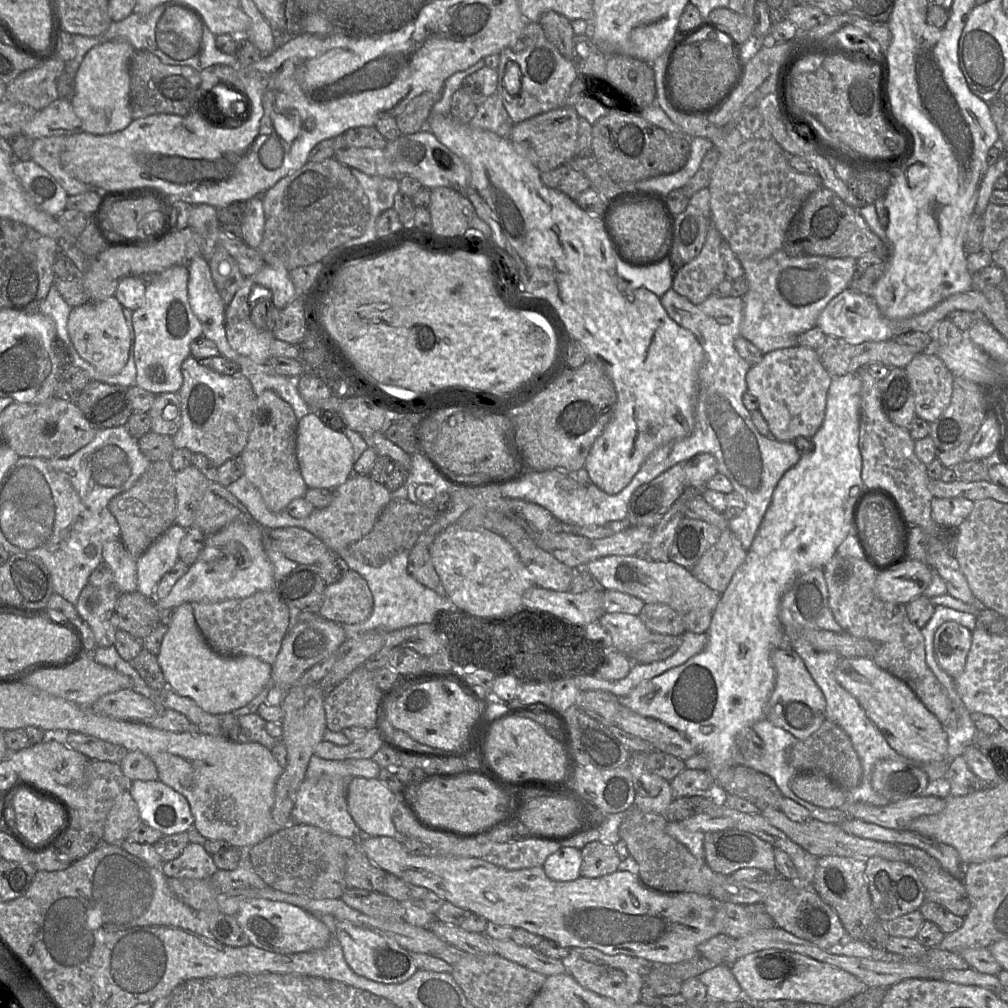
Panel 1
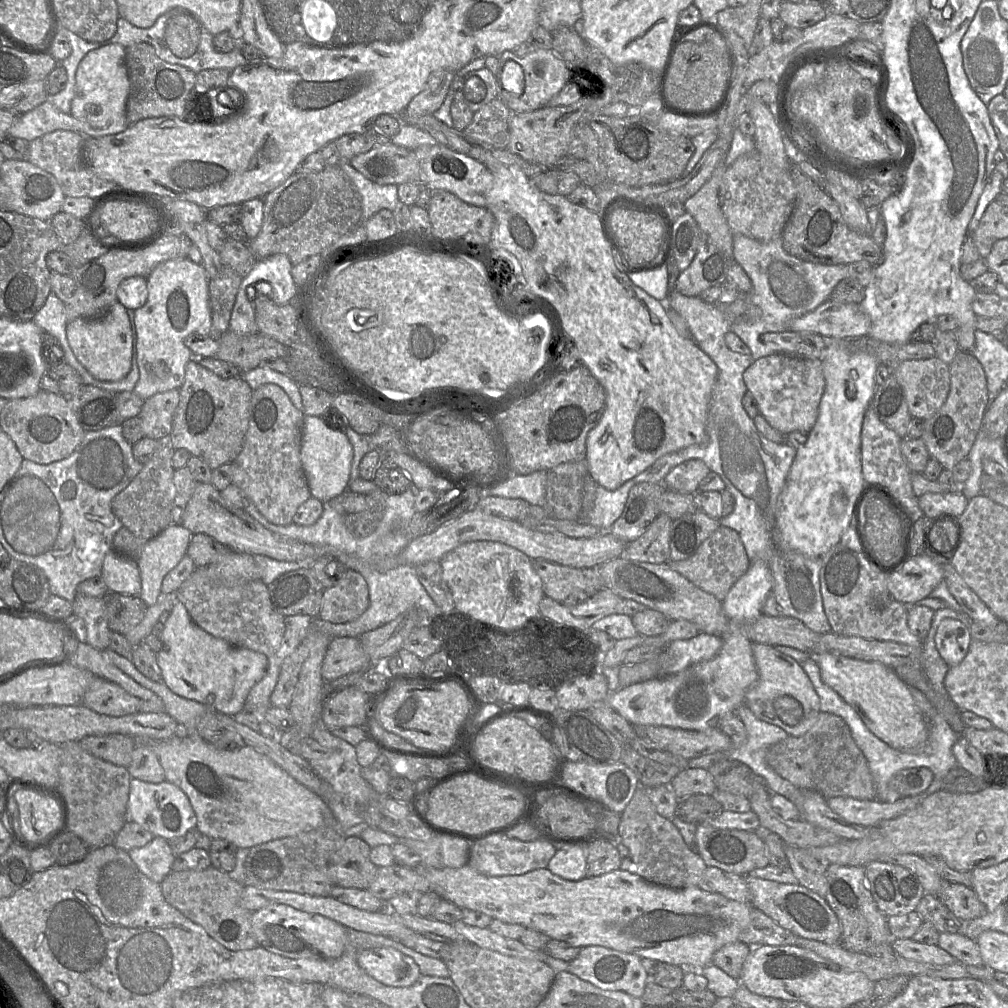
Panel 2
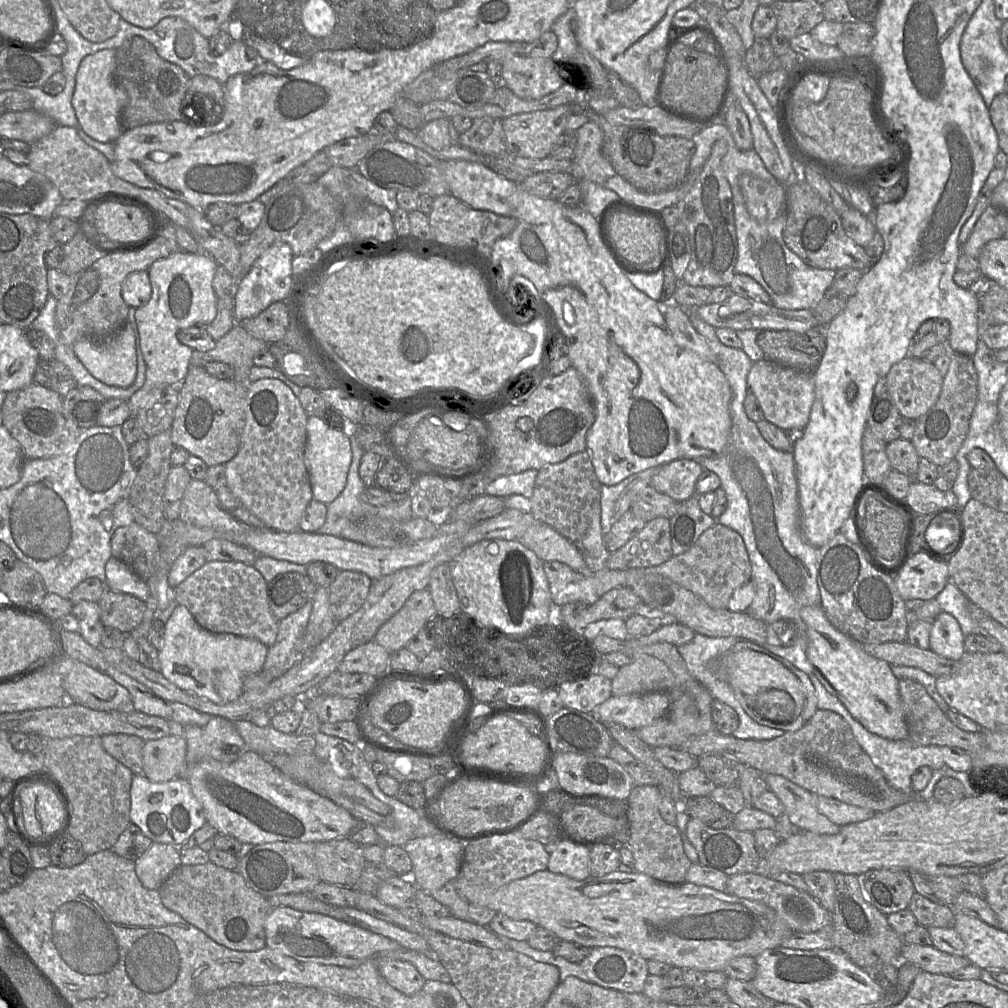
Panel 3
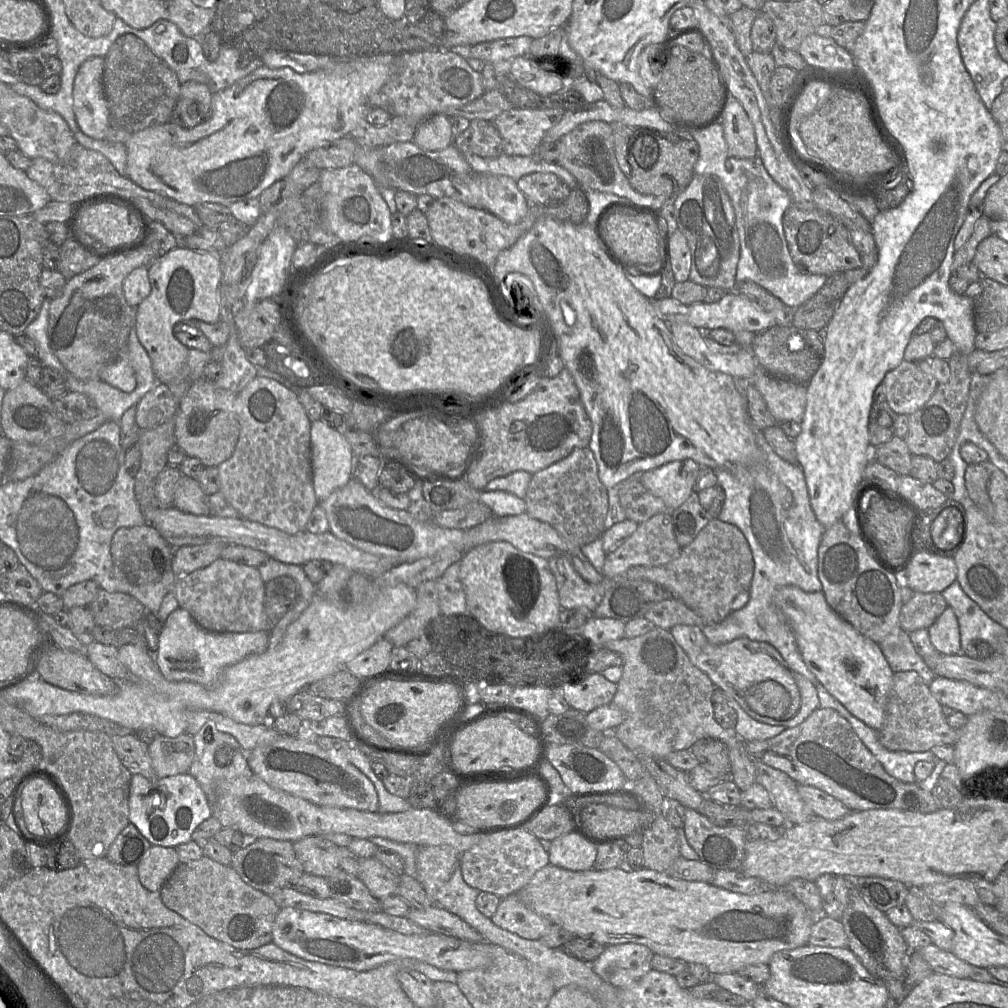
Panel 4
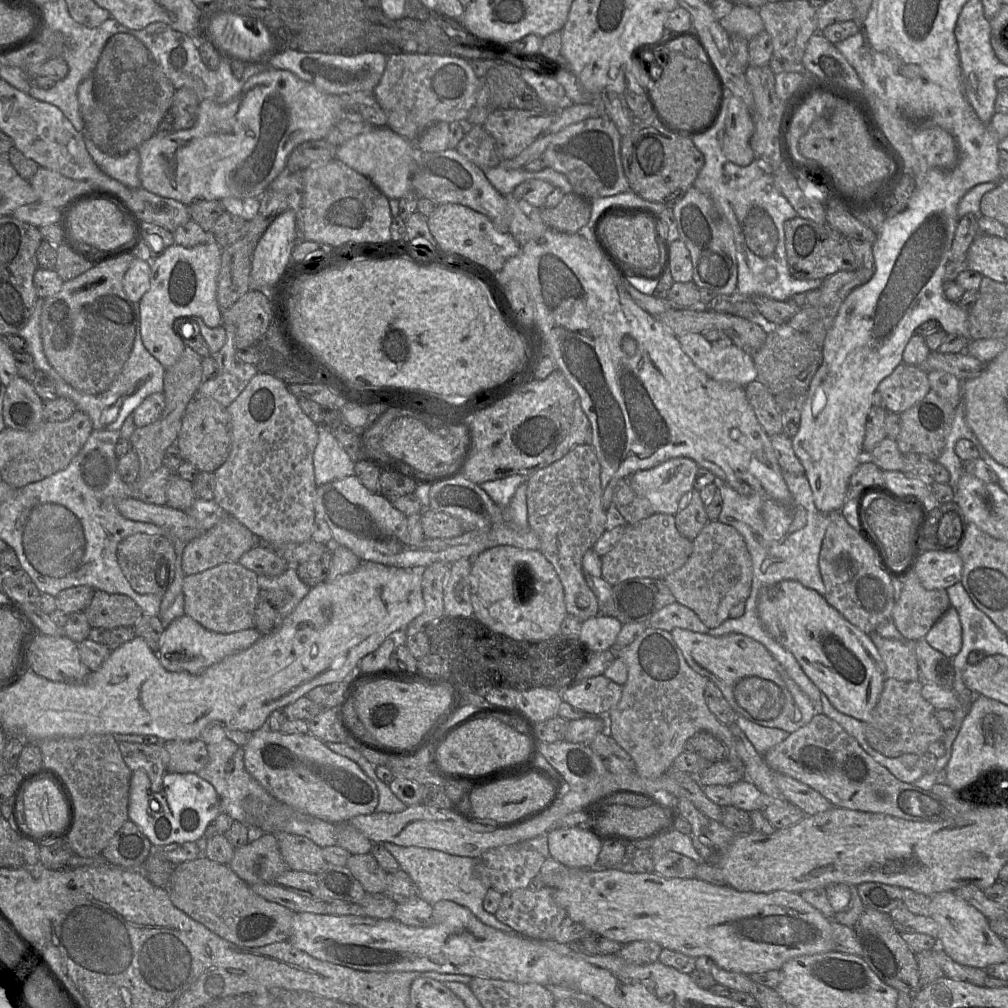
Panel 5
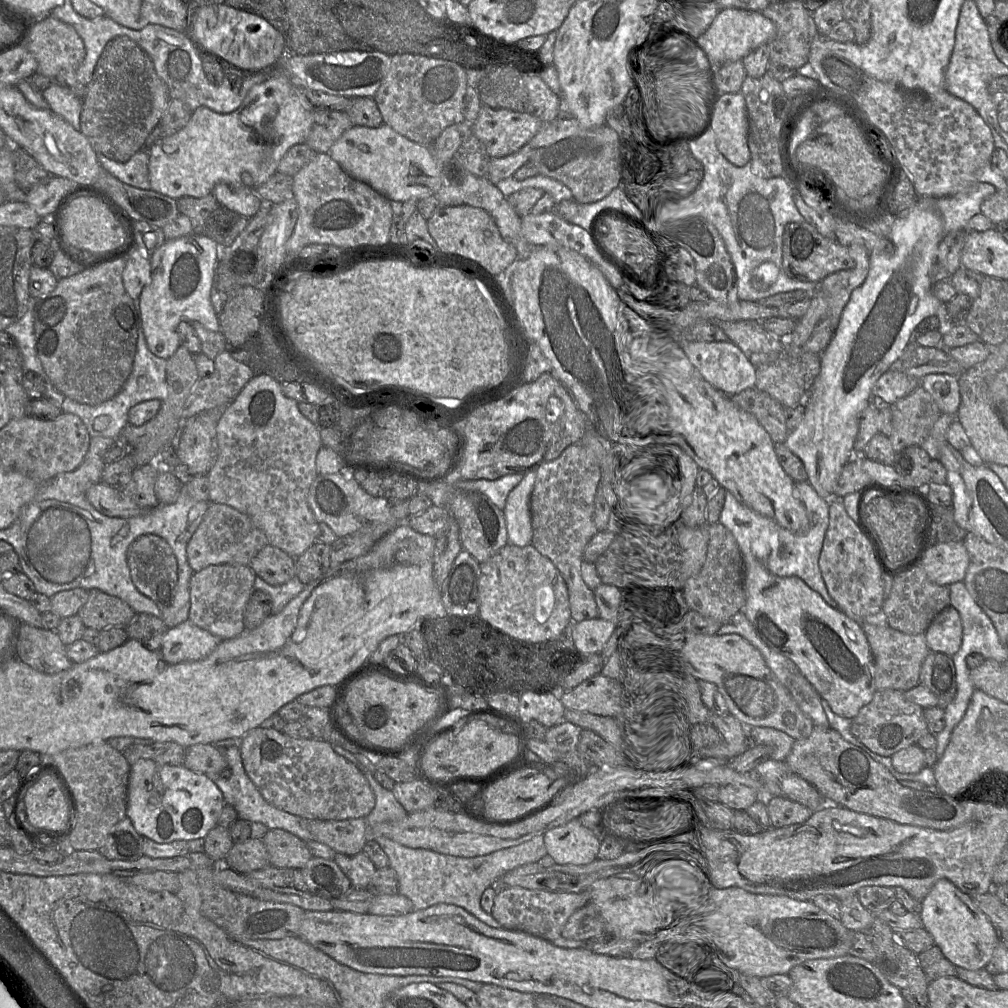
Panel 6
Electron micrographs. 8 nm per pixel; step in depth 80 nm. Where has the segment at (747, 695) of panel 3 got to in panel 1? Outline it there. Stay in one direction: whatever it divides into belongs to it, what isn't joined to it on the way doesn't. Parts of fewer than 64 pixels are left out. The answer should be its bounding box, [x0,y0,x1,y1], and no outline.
[764,646,826,741]

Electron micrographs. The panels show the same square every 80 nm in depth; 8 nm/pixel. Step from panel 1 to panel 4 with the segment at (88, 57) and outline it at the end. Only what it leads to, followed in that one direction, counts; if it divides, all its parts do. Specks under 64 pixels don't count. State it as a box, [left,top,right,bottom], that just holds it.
[73,57,109,140]

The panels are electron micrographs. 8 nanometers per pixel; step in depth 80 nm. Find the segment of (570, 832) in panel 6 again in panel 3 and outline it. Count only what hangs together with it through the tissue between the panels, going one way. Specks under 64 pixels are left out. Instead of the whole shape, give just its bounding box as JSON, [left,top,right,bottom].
[547,836,590,880]

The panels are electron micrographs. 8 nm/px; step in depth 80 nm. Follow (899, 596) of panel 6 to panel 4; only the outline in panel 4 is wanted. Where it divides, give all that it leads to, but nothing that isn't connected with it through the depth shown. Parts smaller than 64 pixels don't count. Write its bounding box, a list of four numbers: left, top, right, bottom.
[900,592,948,633]

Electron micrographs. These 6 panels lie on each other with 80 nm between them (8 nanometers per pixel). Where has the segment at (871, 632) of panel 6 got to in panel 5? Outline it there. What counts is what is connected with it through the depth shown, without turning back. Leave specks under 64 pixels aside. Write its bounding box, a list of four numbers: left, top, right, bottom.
[869,632,920,682]

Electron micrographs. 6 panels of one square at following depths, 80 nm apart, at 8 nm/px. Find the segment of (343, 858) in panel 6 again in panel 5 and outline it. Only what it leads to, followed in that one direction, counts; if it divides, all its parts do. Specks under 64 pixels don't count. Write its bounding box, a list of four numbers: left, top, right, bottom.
[346,853,388,894]

